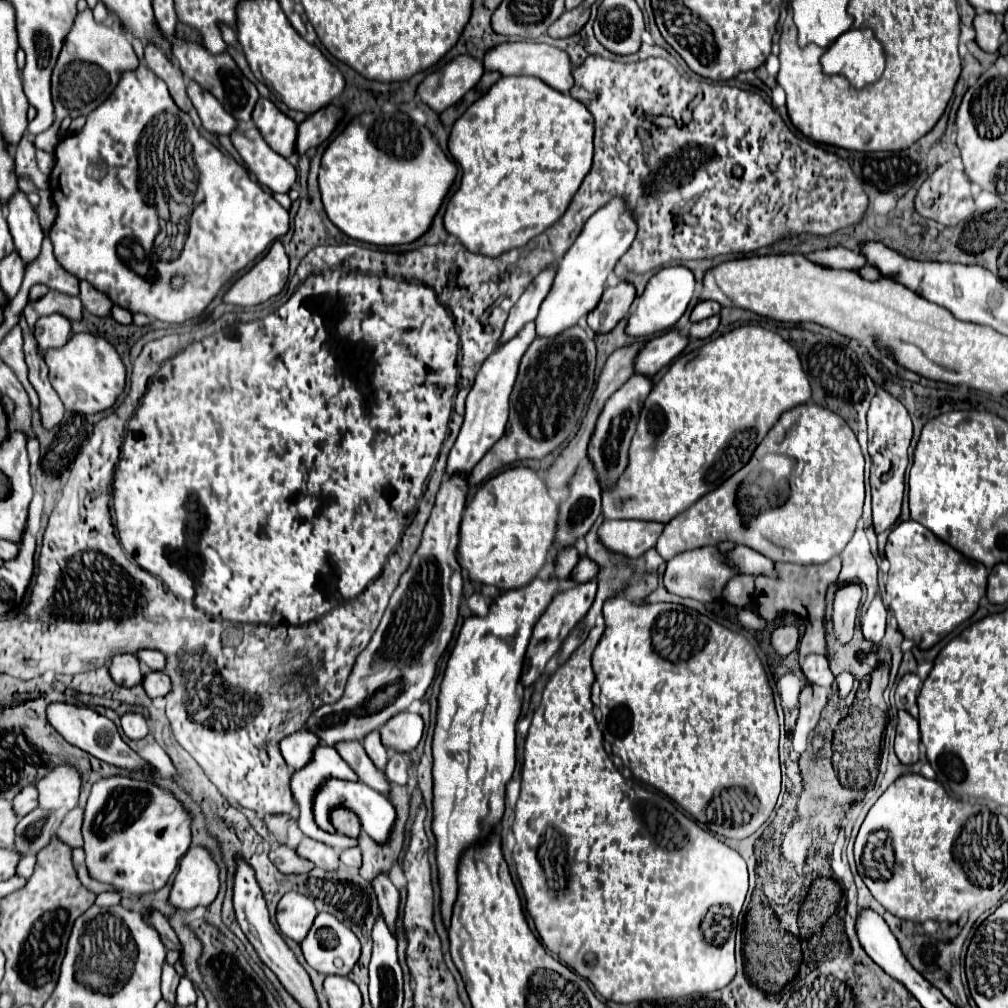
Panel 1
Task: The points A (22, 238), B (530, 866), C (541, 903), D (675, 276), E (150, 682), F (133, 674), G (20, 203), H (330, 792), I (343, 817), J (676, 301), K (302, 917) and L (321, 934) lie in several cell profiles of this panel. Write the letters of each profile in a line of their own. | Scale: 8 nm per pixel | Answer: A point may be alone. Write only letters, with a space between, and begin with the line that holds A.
A G
B C
D J
E
F
H
I
K
L

